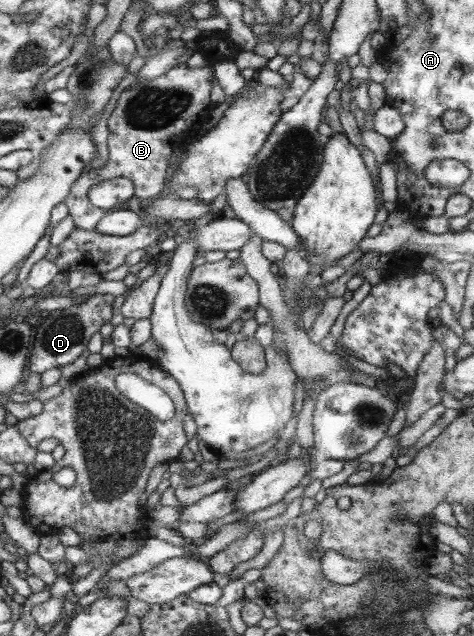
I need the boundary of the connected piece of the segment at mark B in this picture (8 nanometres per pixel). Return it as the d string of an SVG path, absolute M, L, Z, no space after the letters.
M183 62L155 79L137 79L123 90L107 120L108 161L102 167L91 168L81 174L72 187L72 193L64 201L77 229L96 231L104 218L105 212L93 207L87 194L93 186L105 179L131 178L135 184L135 196L143 202L145 199L157 198L165 190L171 156L169 146L194 137L211 118L209 110L213 108L213 102L209 98L209 92L214 76L211 65L212 62L208 62L203 68L191 69Z

